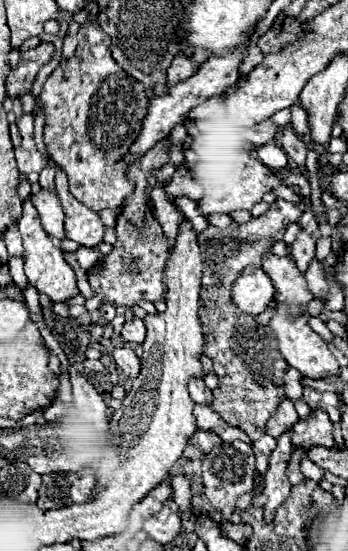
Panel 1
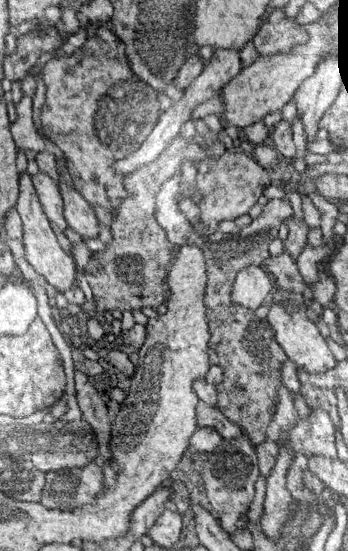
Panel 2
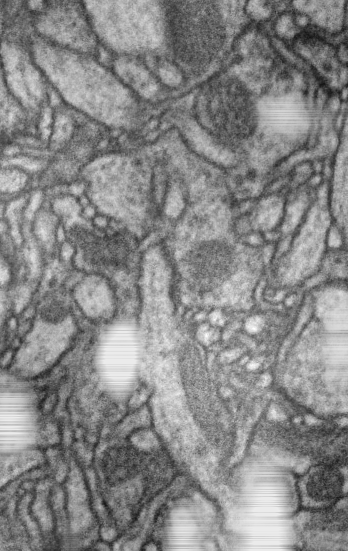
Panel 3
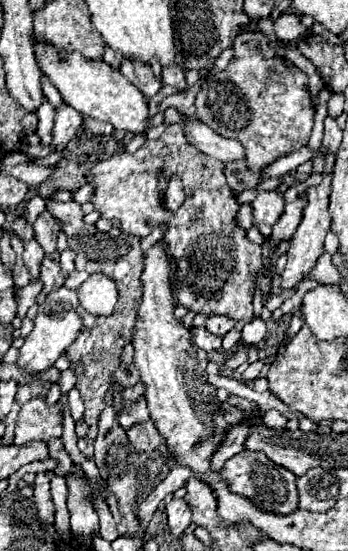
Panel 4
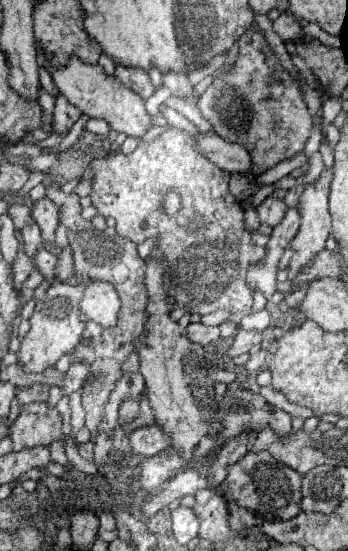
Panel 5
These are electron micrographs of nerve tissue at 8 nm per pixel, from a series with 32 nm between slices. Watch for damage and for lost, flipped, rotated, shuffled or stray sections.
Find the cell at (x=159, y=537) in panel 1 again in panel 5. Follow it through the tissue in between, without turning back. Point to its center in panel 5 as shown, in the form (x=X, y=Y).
(x=185, y=526)

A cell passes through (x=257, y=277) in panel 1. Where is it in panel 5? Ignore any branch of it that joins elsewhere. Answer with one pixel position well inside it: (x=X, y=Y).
(x=100, y=302)

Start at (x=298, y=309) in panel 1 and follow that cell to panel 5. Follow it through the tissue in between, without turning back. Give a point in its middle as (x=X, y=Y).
(x=56, y=329)

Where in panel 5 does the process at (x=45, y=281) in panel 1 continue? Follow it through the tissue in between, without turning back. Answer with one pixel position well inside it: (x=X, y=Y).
(x=312, y=238)

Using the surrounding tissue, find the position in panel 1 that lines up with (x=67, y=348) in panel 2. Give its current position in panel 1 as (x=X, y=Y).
(x=63, y=349)

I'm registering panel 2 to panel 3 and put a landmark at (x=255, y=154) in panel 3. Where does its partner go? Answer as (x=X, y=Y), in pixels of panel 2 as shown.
(x=92, y=156)

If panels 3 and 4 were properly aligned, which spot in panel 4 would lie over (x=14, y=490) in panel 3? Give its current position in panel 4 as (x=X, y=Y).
(x=15, y=482)

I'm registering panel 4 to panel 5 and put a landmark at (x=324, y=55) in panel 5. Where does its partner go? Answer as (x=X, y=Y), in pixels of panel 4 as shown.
(x=328, y=54)

